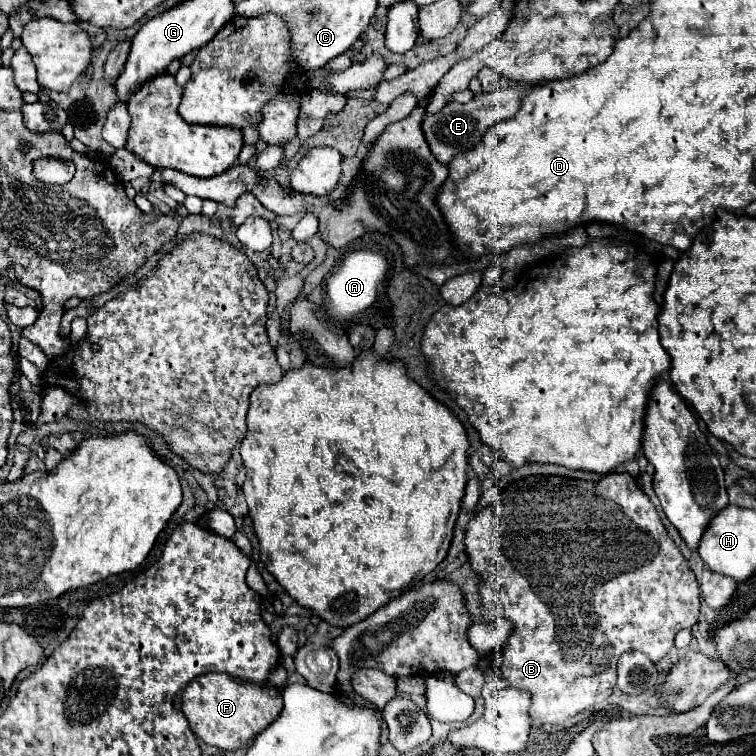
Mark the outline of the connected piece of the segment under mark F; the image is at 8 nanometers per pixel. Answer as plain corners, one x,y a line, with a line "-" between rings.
201,674
183,690
183,714
191,730
203,742
231,752
249,744
261,730
265,730
283,710
283,700
273,684
253,684
233,678
229,674

